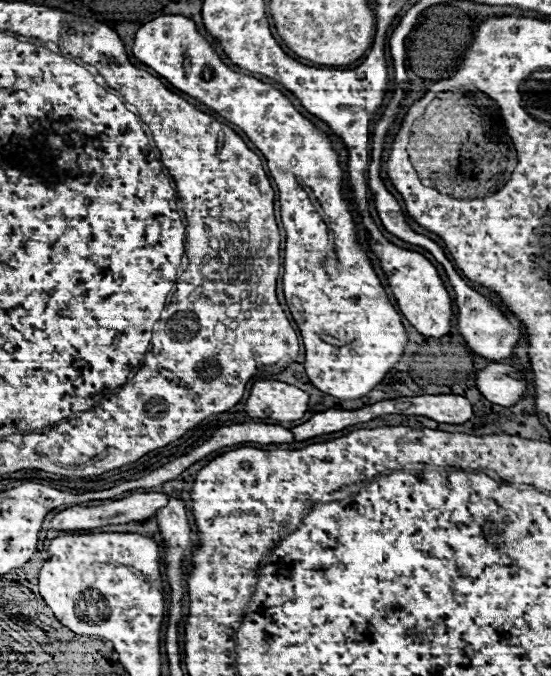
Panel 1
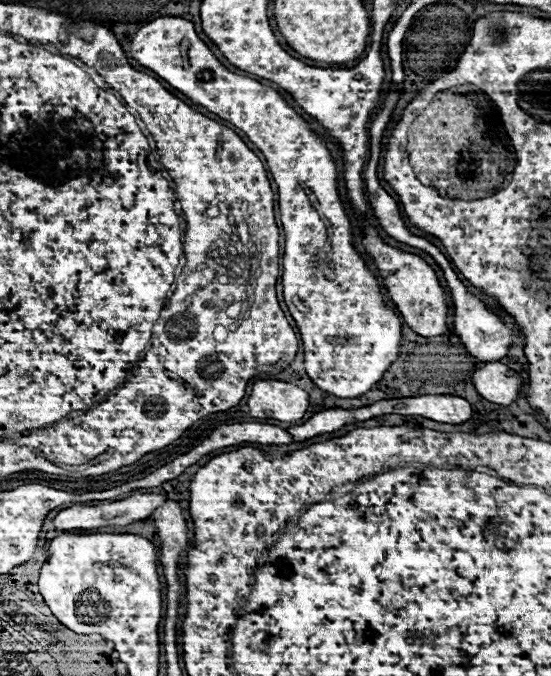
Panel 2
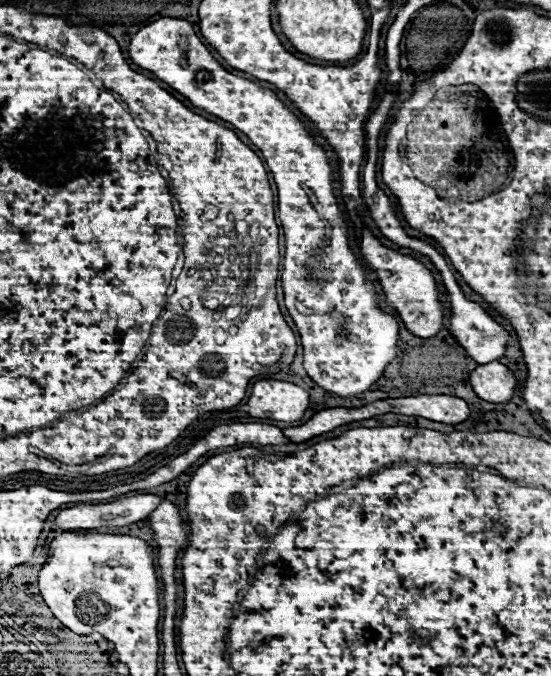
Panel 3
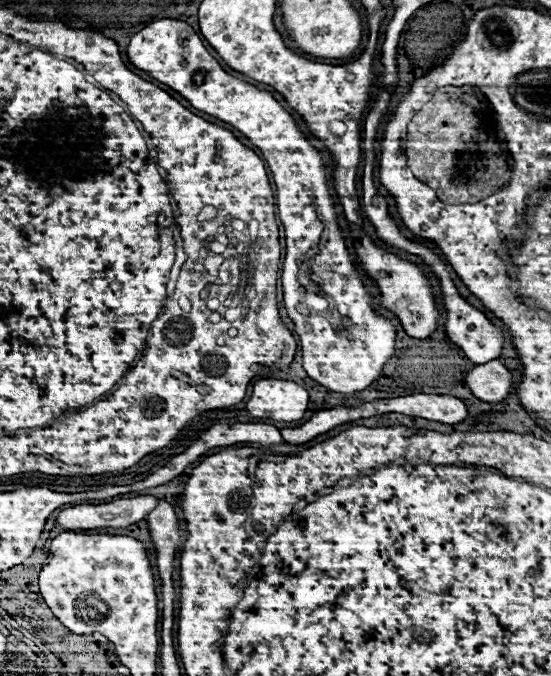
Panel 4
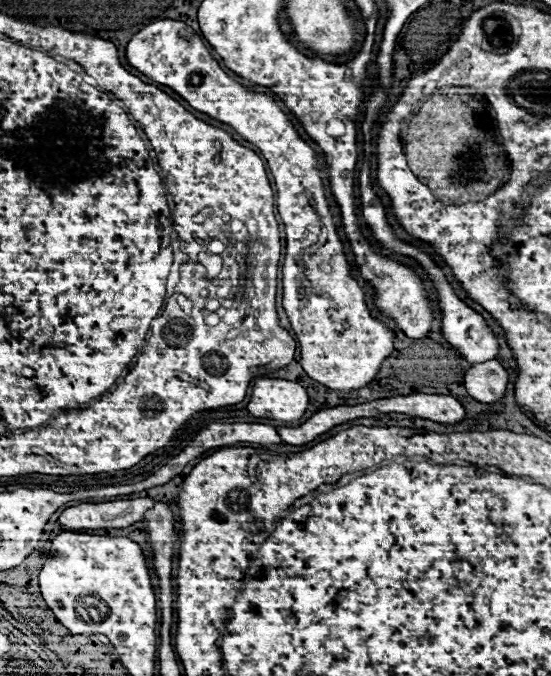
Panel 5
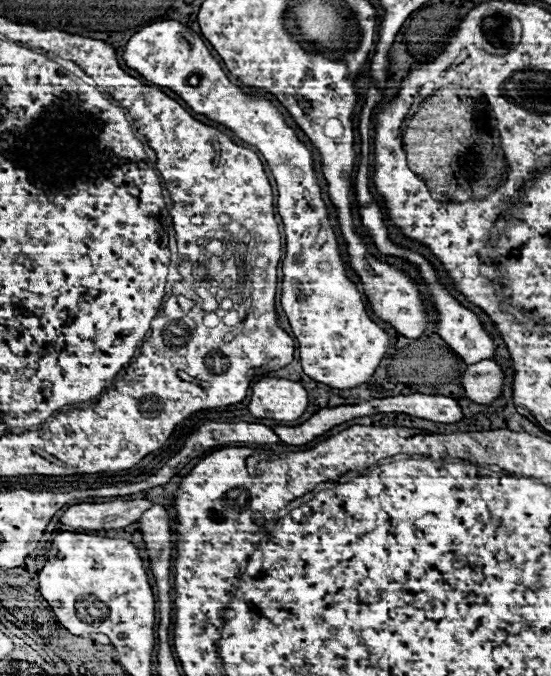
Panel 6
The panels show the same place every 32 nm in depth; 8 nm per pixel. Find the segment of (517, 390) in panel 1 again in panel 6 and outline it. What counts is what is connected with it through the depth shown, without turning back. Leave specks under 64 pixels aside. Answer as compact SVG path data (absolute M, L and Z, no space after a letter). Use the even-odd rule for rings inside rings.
M482 360L466 368L462 376L462 388L472 402L490 404L502 394L504 380L506 374L494 360Z

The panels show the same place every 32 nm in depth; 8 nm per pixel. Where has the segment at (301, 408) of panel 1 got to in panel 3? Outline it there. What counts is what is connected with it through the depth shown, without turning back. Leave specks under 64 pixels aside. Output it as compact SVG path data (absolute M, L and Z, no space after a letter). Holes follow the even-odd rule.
M258 380L248 398L248 414L278 422L300 420L308 408L308 392L292 382Z

